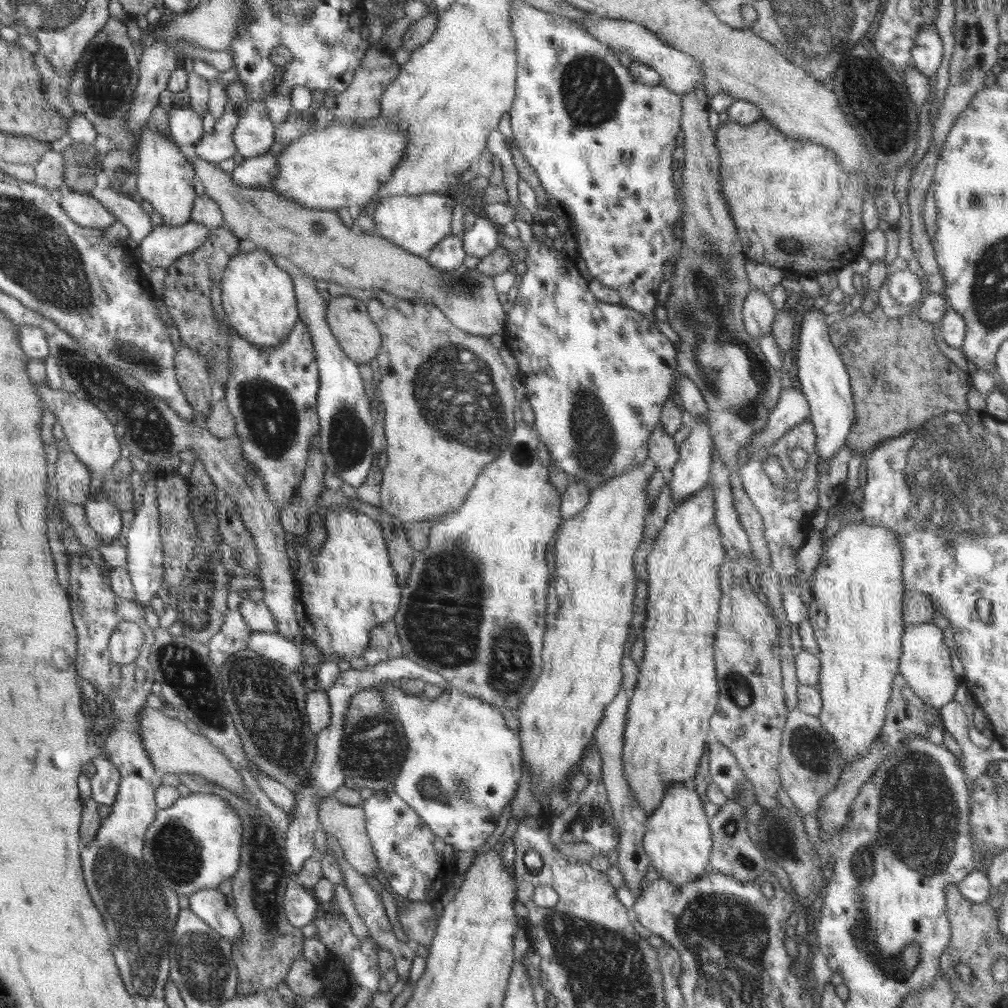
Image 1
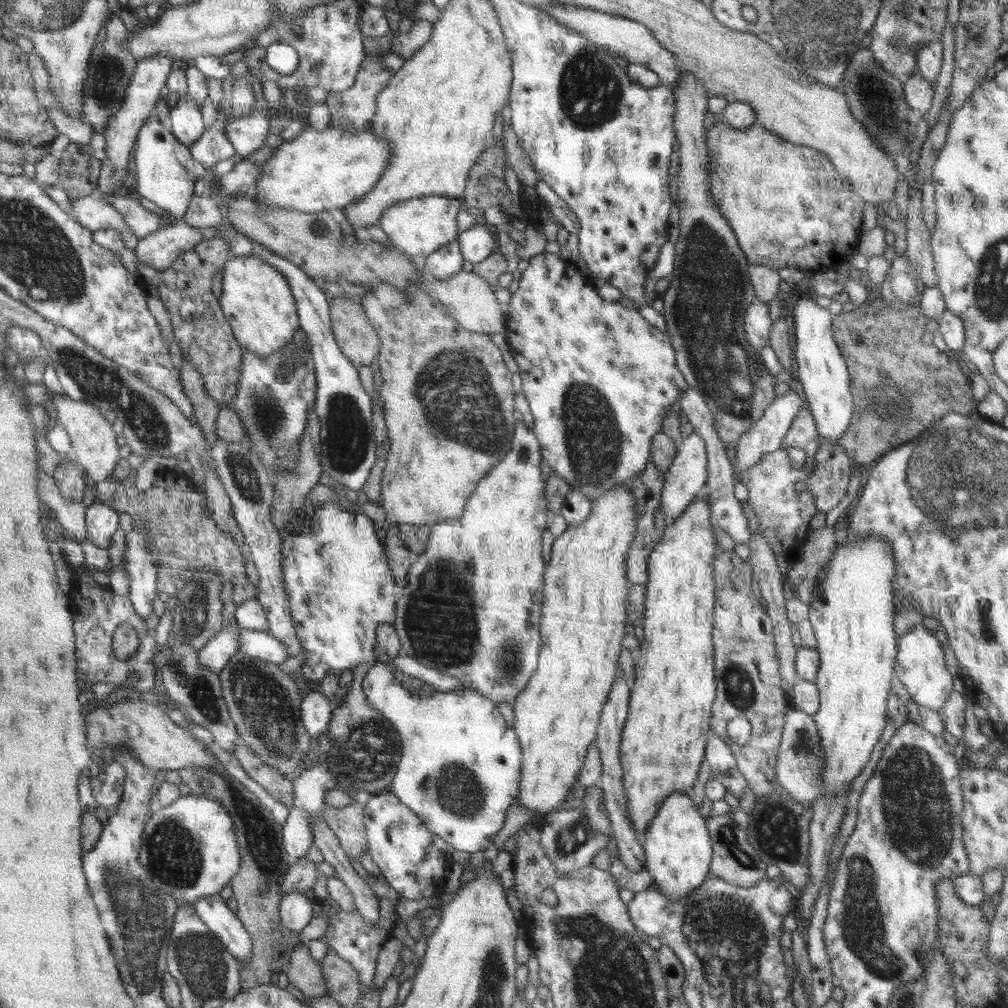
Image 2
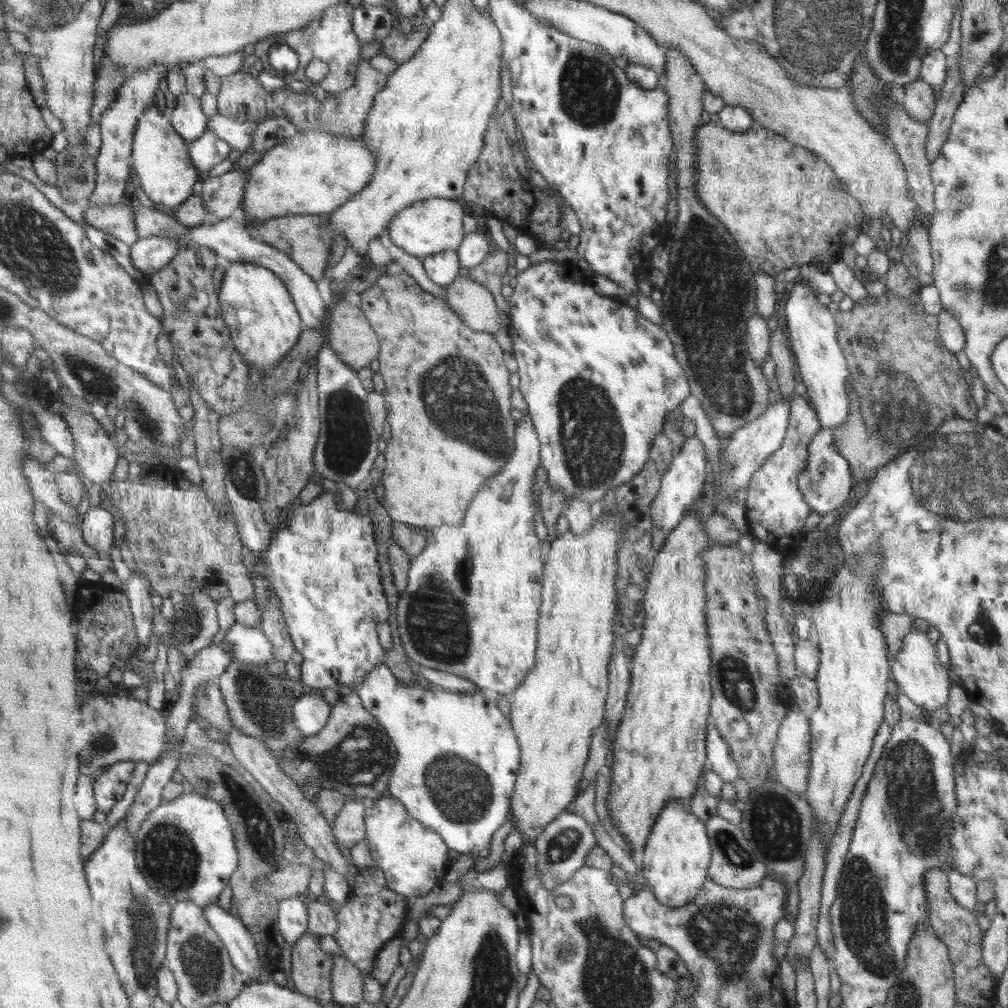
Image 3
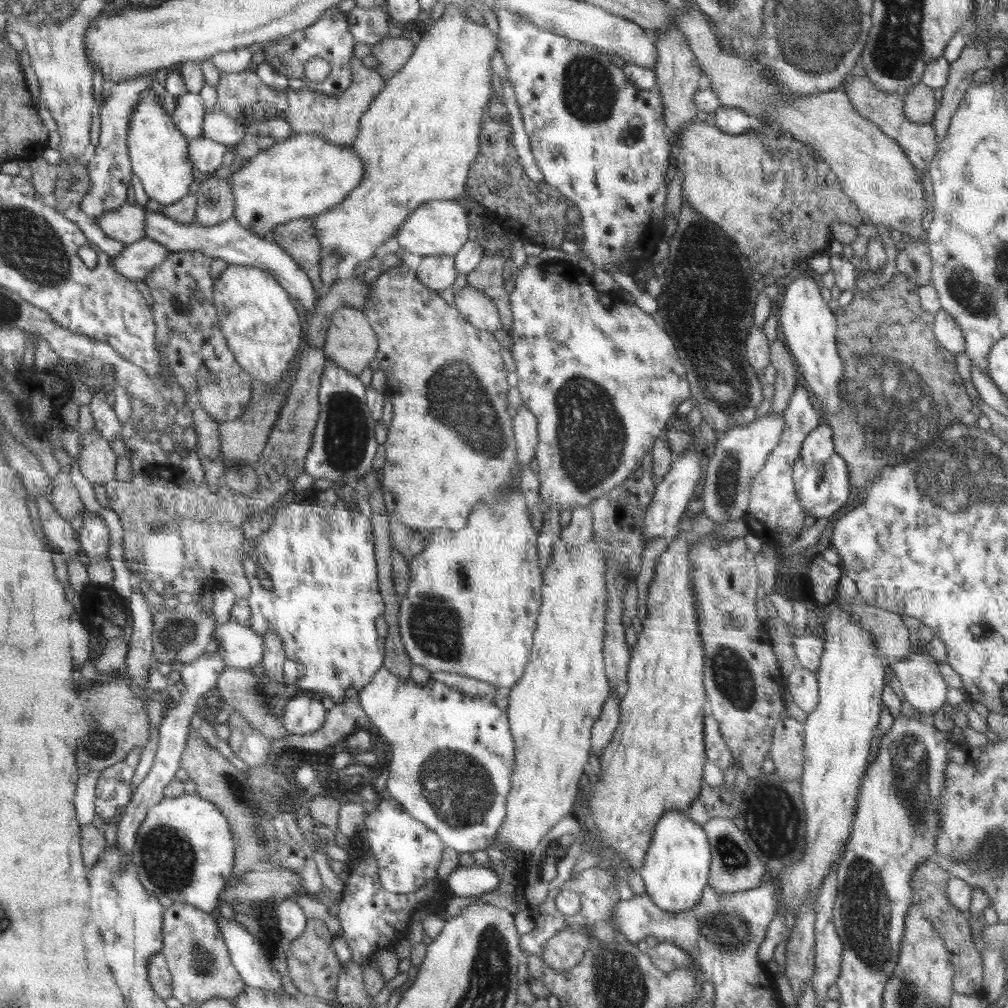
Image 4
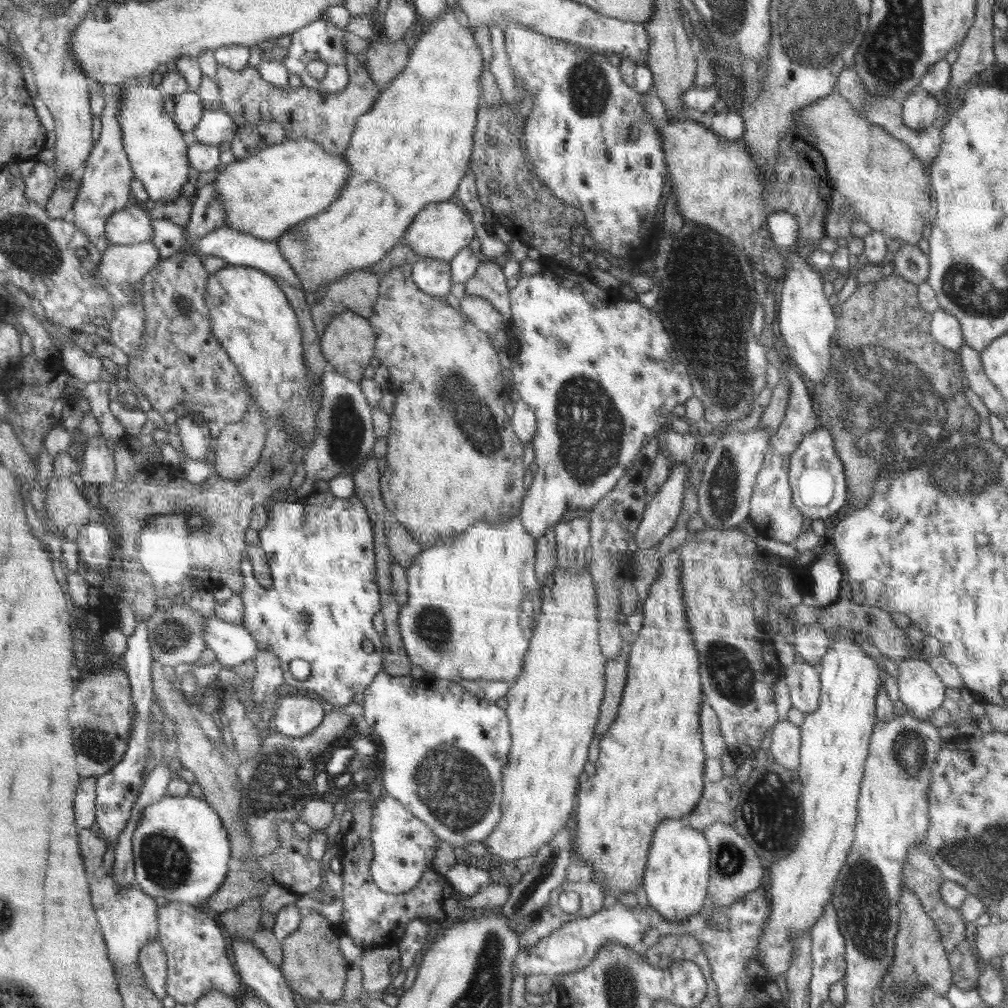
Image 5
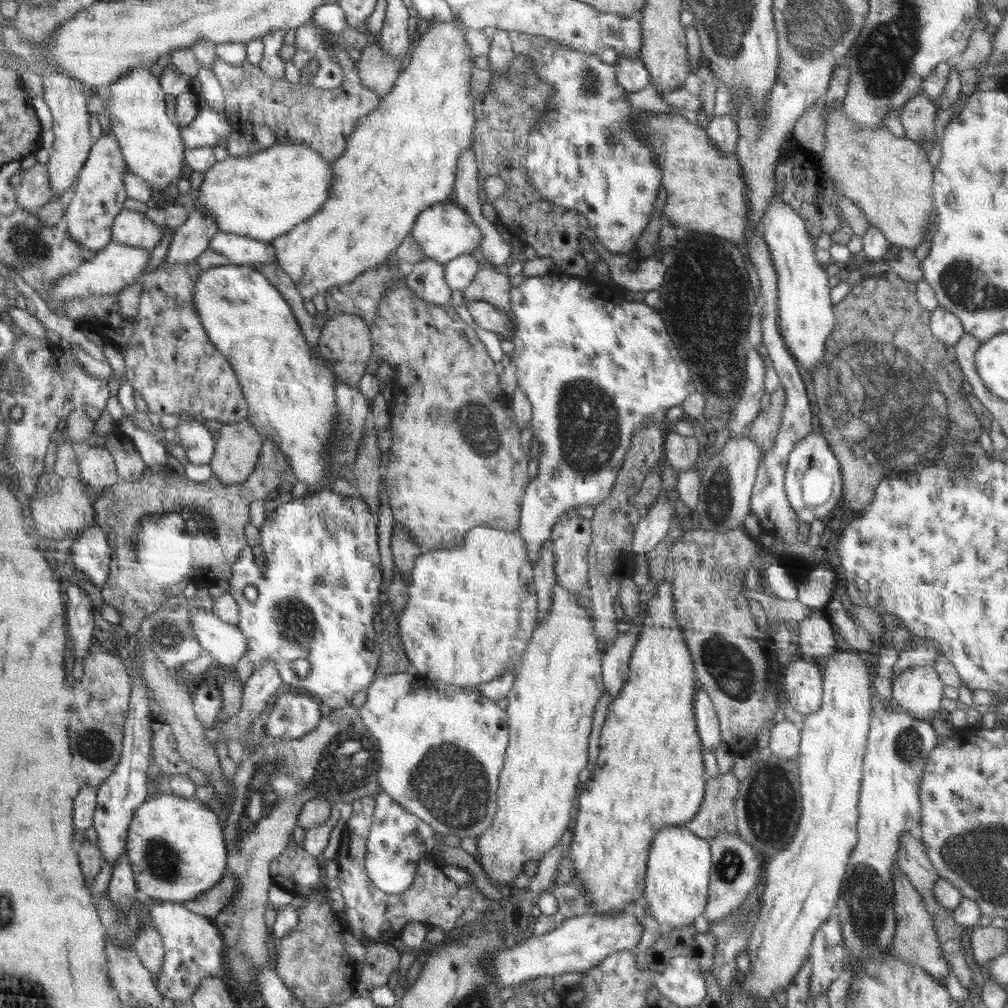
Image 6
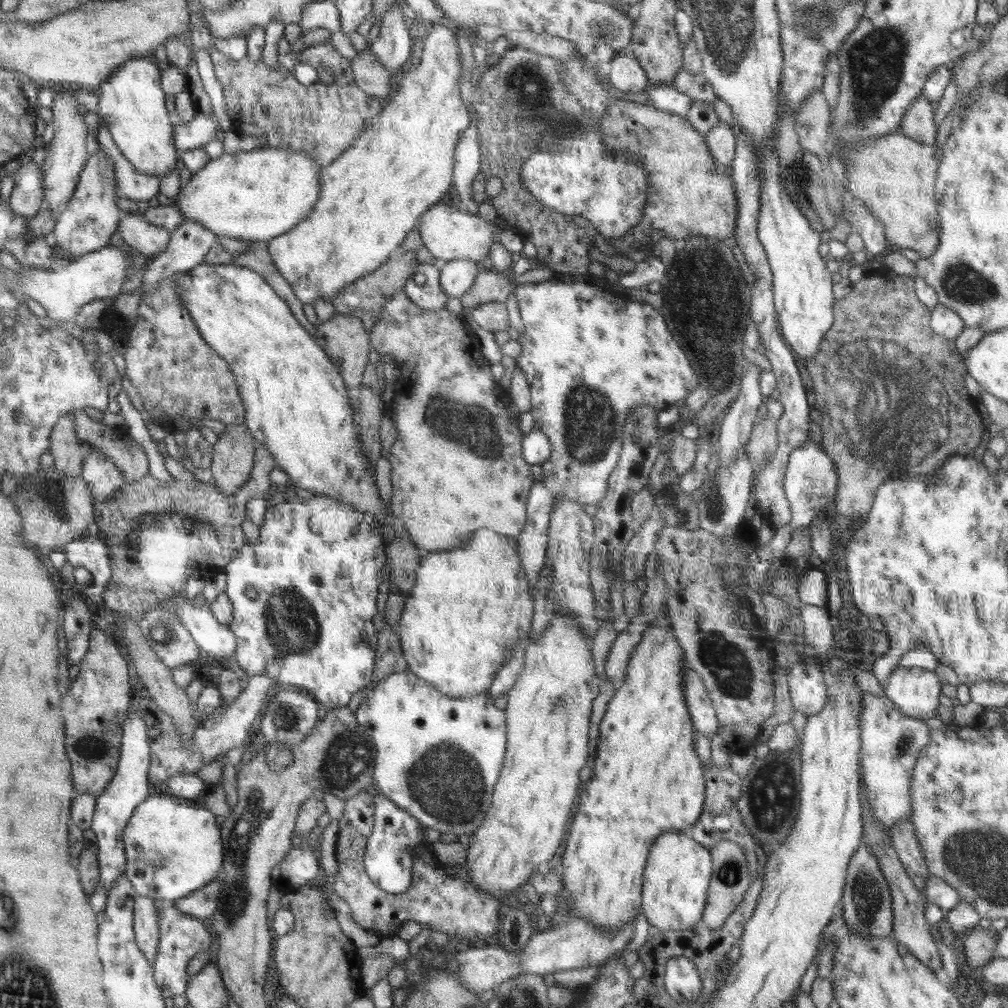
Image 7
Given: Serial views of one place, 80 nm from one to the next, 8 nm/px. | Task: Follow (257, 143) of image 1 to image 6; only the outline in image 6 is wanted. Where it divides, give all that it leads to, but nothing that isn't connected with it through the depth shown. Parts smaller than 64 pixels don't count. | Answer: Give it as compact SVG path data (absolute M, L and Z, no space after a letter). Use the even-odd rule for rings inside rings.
M203 106L190 126L182 128L182 143L186 149L212 147L218 145L221 138L232 134L232 126L224 113Z

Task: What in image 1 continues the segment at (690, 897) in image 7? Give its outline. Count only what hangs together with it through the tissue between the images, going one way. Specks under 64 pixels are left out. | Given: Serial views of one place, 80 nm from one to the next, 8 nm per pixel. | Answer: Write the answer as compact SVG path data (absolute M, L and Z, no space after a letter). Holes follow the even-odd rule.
M675 782L662 797L660 806L647 817L643 847L651 868L657 870L660 879L678 887L694 883L708 870L713 845L709 819L704 803L693 787L684 782Z

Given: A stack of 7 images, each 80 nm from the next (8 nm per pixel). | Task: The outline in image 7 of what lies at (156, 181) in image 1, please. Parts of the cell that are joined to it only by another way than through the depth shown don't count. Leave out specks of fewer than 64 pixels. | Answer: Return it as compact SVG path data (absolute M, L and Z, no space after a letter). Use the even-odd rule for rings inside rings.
M134 57L96 89L99 95L98 127L106 125L122 156L137 171L156 175L159 181L178 162L178 148L172 142L172 124L164 106L166 94L161 86L161 71L152 62L152 57Z

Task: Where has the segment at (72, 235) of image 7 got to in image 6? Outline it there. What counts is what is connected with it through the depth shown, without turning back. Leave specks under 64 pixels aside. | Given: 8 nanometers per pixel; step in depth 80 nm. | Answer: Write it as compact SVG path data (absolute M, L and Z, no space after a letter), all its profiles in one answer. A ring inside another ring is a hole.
M110 131L103 133L94 144L85 168L81 170L78 186L72 192L72 201L63 214L63 220L66 221L66 226L69 226L69 236L81 243L84 252L100 251L100 248L105 248L106 244L110 242L114 220L118 214L121 214L122 208L124 208L122 202L126 200L124 175L127 172L128 166L121 148L118 147L118 140Z

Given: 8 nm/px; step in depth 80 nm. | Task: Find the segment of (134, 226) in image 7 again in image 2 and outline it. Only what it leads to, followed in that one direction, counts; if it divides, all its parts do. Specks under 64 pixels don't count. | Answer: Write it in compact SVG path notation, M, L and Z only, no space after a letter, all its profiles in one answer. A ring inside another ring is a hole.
M94 190L89 196L82 199L70 199L72 213L78 218L82 226L90 227L90 230L114 229L123 236L126 248L135 251L139 239L131 232L123 214L108 202L105 202Z

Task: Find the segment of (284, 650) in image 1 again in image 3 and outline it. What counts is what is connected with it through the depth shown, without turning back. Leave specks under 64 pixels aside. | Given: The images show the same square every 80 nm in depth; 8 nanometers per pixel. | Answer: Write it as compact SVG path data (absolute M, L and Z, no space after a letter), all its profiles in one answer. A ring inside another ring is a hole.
M235 623L228 630L225 640L232 649L232 661L250 665L274 662L272 644L259 628L250 628Z

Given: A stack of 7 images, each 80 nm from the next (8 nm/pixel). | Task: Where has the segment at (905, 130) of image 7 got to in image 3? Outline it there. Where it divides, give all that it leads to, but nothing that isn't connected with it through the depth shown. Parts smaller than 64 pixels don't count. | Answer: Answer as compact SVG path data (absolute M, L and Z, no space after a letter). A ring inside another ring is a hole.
M921 79L906 84L900 90L900 98L907 114L920 123L928 123L935 111L934 91L932 85Z

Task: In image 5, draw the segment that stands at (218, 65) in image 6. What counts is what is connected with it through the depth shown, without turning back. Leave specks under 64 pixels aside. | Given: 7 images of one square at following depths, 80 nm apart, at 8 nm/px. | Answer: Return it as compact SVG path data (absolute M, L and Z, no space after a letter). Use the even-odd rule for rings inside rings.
M346 52L346 65L350 82L344 90L333 93L323 93L306 85L276 86L266 82L257 69L250 66L232 70L218 65L214 79L219 86L222 110L239 128L259 123L278 123L284 126L286 139L310 138L330 155L342 156L352 141L358 120L369 113L380 94L370 72L362 68L363 64L352 53Z

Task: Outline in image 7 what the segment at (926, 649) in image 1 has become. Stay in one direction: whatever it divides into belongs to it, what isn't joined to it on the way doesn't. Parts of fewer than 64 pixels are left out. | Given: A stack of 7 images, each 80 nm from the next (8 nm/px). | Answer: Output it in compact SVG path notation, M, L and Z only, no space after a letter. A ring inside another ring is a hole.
M897 666L886 680L884 694L902 714L924 720L938 716L937 708L942 692L935 672Z

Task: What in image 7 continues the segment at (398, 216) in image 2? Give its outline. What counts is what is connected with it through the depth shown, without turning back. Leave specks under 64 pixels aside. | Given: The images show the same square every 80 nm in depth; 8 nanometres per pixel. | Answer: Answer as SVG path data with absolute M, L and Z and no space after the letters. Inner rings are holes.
M438 203L436 206L431 206L430 210L422 215L422 222L419 222L419 226L425 248L441 264L460 258L468 259L476 264L480 263L489 257L494 242L499 242L515 257L522 255L524 240L514 230L501 229L494 223L494 220L487 221L478 215L458 212L456 208L452 208L451 203Z

